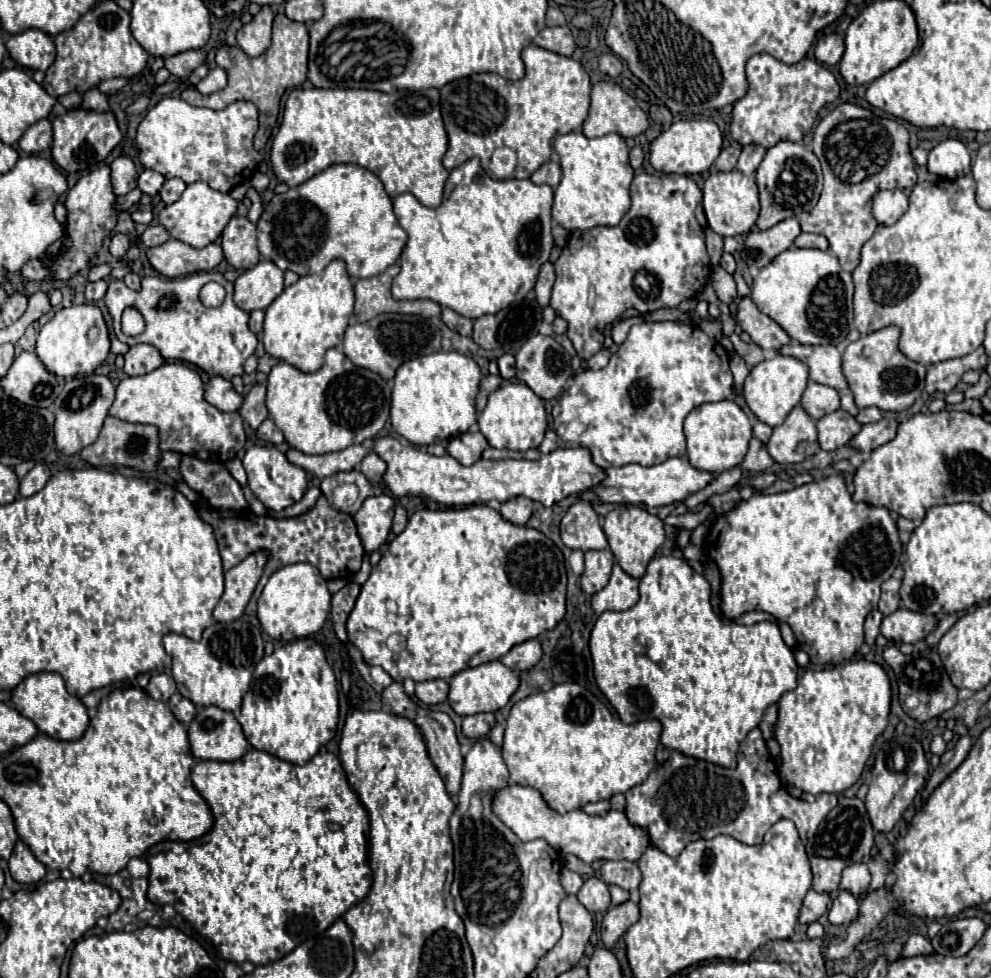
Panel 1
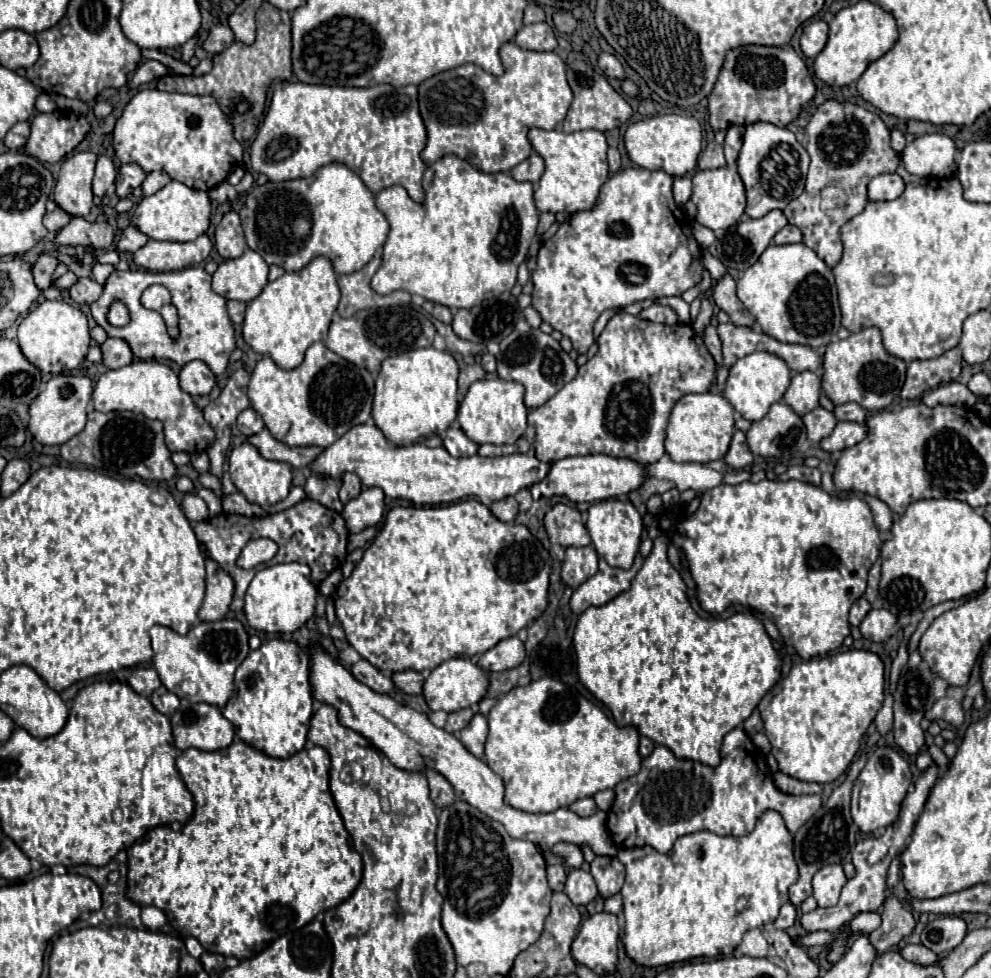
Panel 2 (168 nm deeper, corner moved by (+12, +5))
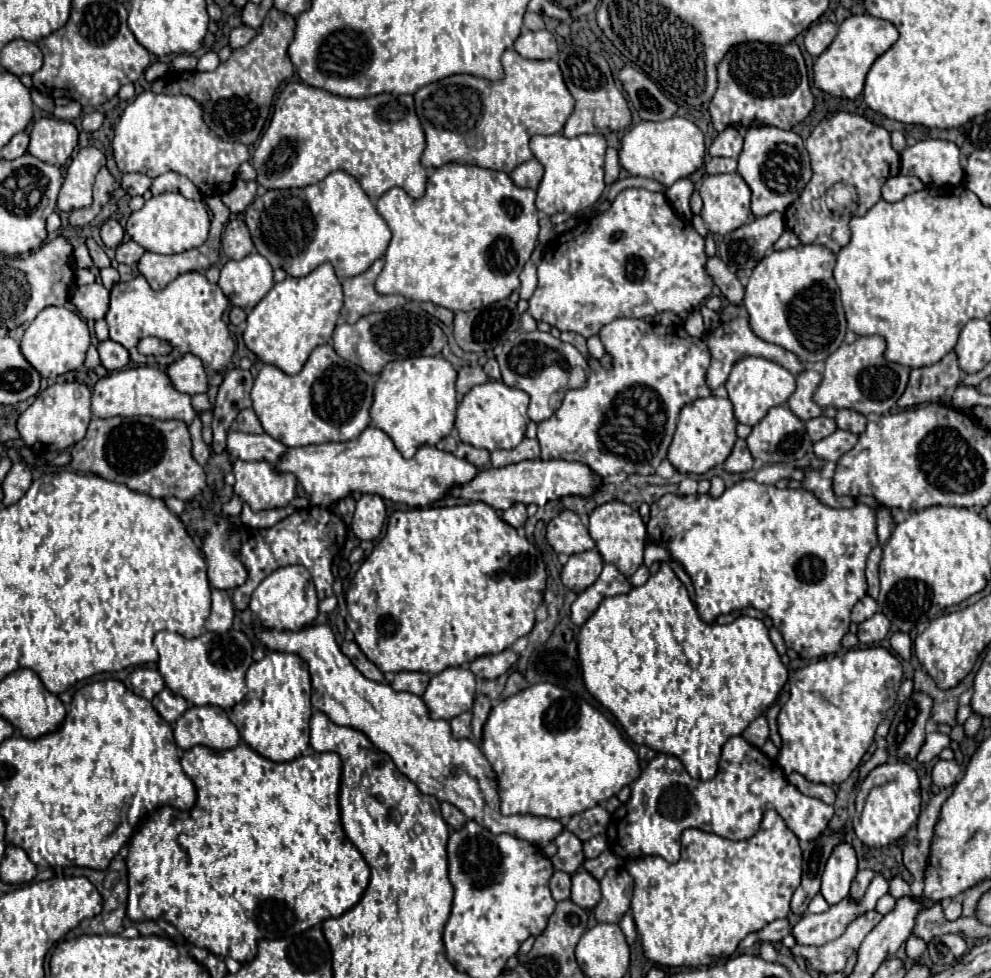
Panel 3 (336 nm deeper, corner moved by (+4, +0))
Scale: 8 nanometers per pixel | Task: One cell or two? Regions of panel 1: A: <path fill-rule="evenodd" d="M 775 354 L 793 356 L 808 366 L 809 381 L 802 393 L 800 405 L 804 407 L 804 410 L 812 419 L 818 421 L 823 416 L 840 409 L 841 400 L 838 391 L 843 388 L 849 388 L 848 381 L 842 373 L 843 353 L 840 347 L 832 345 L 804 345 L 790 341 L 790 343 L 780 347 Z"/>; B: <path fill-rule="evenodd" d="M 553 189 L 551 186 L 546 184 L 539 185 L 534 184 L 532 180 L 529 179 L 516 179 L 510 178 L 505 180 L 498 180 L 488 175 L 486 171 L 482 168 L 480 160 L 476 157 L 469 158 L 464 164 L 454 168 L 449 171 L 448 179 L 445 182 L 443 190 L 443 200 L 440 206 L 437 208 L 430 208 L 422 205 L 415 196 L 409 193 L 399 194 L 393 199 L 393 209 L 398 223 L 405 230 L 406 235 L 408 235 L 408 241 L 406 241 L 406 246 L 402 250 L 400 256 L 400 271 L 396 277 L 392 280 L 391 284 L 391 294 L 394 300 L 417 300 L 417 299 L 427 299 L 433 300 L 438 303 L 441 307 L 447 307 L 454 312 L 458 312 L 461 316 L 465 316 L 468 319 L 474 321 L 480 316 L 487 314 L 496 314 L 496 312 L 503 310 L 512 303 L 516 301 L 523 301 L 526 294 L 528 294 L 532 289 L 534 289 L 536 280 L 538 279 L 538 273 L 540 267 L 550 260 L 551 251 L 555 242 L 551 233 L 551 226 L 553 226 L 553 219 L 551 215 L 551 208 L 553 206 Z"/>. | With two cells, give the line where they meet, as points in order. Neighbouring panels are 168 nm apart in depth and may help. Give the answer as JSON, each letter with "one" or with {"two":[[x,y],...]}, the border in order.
{"A":{"two":[[809,380],[812,379],[818,383],[830,385],[837,391]]},"B":"one"}

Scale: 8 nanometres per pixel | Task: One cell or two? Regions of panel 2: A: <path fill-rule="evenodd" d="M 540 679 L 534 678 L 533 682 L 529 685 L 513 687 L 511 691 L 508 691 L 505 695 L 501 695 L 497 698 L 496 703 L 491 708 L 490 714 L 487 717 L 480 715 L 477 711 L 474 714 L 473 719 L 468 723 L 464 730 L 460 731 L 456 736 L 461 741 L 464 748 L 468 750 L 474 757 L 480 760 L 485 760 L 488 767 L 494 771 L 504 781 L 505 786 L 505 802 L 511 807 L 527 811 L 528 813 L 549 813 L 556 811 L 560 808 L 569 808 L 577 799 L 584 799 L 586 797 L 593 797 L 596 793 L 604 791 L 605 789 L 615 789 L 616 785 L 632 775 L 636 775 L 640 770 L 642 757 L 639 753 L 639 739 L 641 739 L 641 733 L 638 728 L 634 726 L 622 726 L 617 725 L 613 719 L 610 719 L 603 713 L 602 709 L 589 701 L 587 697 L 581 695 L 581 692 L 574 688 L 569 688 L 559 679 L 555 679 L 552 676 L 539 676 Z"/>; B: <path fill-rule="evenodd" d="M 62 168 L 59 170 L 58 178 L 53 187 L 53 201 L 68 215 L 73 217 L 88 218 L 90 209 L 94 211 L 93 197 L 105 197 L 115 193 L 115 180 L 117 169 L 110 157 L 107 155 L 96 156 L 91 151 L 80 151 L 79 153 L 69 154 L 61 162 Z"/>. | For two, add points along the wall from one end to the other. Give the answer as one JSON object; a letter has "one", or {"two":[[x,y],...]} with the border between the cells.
{"A":{"two":[[487,717],[488,731],[483,753],[485,759]]},"B":{"two":[[97,156],[91,183],[91,189],[95,194]]}}

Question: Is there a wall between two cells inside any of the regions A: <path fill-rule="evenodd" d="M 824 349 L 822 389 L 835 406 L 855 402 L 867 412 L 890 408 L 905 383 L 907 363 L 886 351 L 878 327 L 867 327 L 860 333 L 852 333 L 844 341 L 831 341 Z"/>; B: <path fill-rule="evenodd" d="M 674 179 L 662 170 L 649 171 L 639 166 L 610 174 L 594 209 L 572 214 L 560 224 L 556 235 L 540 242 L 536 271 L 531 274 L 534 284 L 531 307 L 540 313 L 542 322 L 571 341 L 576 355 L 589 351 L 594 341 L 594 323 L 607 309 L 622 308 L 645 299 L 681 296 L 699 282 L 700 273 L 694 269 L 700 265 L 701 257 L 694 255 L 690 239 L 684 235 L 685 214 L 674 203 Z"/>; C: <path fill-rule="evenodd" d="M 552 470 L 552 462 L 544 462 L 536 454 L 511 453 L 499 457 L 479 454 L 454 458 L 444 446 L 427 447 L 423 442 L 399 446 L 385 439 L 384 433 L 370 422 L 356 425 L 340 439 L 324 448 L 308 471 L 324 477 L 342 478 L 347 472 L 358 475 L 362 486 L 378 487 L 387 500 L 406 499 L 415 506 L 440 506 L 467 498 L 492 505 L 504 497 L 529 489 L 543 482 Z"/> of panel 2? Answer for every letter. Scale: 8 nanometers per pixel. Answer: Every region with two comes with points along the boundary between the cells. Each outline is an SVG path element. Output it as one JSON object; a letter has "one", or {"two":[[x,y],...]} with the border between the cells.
{"A":"one","B":"one","C":"one"}

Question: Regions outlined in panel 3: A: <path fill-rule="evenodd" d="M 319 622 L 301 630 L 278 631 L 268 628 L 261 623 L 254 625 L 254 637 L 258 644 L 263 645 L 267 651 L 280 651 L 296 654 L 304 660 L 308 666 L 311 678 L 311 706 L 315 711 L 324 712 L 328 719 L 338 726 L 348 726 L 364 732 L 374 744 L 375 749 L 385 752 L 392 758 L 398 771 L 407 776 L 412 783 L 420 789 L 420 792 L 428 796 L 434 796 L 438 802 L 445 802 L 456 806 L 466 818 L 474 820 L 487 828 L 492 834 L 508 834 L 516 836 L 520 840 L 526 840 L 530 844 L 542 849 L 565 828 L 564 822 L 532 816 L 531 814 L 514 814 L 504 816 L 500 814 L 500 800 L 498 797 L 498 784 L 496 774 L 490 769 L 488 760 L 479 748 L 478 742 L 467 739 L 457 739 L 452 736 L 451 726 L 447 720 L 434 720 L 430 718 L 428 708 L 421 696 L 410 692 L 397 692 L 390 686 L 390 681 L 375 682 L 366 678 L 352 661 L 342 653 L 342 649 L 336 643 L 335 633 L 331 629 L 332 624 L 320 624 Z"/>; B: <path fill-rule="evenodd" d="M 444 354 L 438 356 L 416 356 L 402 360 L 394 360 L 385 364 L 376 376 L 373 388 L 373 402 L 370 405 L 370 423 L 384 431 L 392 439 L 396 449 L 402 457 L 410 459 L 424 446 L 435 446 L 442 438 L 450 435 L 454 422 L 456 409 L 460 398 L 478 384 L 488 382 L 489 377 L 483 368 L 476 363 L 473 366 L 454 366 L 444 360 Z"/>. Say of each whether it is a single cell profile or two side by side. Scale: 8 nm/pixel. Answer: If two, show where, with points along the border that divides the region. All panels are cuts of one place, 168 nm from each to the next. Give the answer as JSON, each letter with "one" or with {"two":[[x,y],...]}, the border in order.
{"A":"one","B":{"two":[[457,368],[454,388],[459,398]]}}

